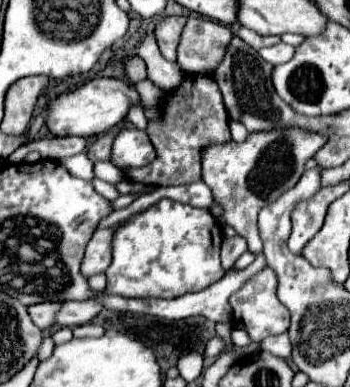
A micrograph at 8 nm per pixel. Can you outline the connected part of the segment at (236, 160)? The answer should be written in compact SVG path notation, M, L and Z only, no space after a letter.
M285 126L277 130L261 130L259 134L249 134L245 142L231 140L225 146L205 146L205 154L201 158L203 182L211 188L215 202L219 202L225 210L223 218L218 221L225 226L233 226L237 234L247 240L249 252L259 254L263 250L263 242L257 230L259 210L295 186L295 182L305 172L305 162L323 144L323 134L305 128Z

